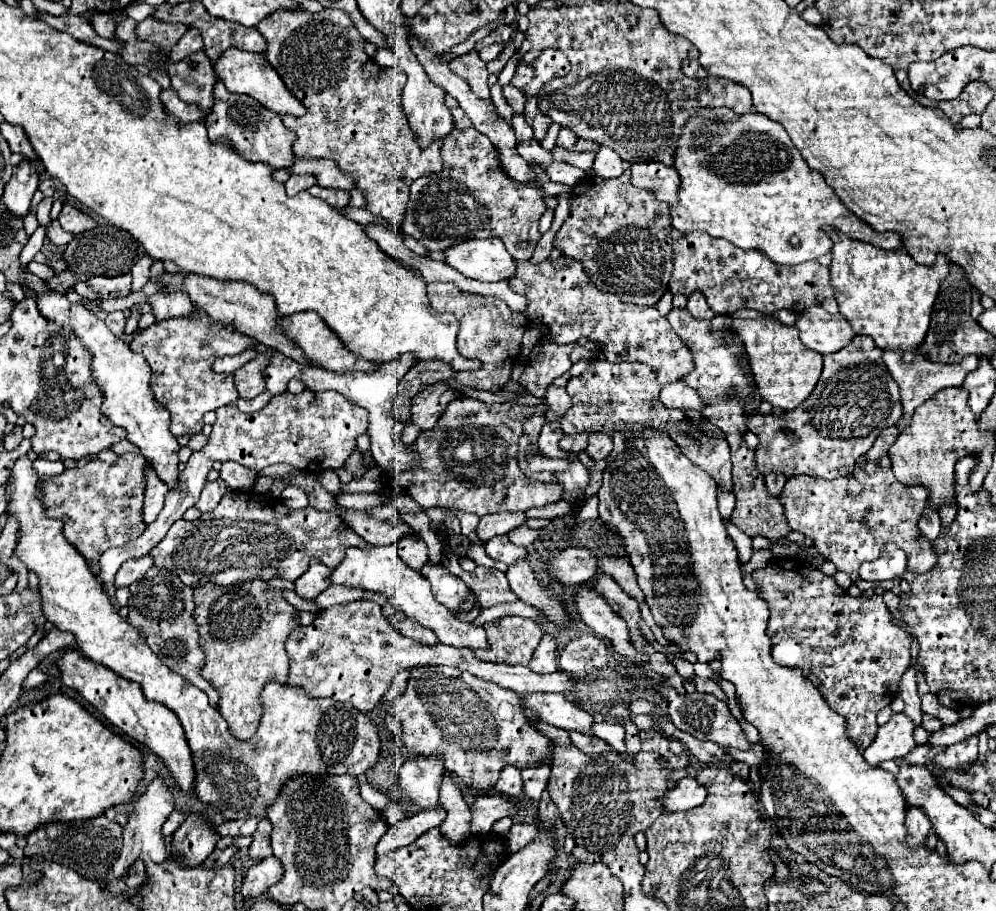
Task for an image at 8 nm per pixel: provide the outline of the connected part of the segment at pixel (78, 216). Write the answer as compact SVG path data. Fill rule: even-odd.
M69 203L63 205L63 211L61 211L61 215L59 215L59 223L61 223L61 227L63 227L65 231L69 231L69 233L73 233L73 235L83 233L83 231L89 231L89 229L95 229L95 225L97 225L89 215L81 213L79 209L75 209L75 207L69 205Z

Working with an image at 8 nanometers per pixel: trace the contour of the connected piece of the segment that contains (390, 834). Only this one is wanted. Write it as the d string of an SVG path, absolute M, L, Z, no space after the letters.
M443 807L425 809L425 811L419 811L419 813L403 819L403 821L399 821L397 825L391 825L387 829L387 833L379 839L379 843L375 847L375 855L383 857L385 853L389 853L397 847L405 847L405 845L413 843L427 829L439 827L443 823L445 815L447 815L447 811Z

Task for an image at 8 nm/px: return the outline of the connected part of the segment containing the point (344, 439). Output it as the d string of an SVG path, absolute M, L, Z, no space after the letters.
M305 389L297 395L281 393L281 395L273 395L271 401L255 413L243 413L237 409L235 403L219 407L215 413L217 413L217 421L213 423L213 431L209 435L207 445L191 453L189 461L185 463L185 469L177 479L177 485L167 493L165 507L155 519L155 523L151 523L141 533L139 539L121 547L113 547L101 555L99 575L97 575L97 581L101 585L113 583L115 573L125 561L147 555L167 535L169 527L177 519L181 519L189 507L197 503L197 497L207 481L207 473L211 471L213 461L235 461L255 471L261 471L269 465L287 463L299 471L317 475L327 469L341 469L347 457L357 449L355 439L367 433L367 425L369 425L367 411L357 405L351 405L337 391Z

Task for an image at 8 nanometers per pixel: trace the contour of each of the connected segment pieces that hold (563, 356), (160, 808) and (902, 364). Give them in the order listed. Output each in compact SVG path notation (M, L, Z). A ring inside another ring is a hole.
M539 341L529 355L529 367L525 367L519 379L521 387L535 397L543 397L547 385L553 383L555 377L567 373L573 365L569 359L573 347L575 343L553 345L549 341Z
M155 779L145 795L137 801L135 805L135 813L129 817L127 825L123 827L123 849L121 849L121 855L119 859L113 863L113 875L115 879L121 879L129 873L129 869L135 865L135 861L139 859L141 853L149 853L151 861L155 863L163 863L165 857L167 857L167 851L165 851L165 843L163 843L163 837L161 837L161 825L163 821L169 817L169 813L173 811L173 801L171 801L171 793L167 791L167 787L163 785L161 779Z
M885 351L883 353L883 361L891 373L891 377L895 379L895 383L899 385L901 389L901 407L903 407L903 415L899 419L899 423L895 425L897 431L903 431L905 425L909 425L909 417L913 415L915 407L919 407L921 403L925 403L927 399L931 399L937 391L945 389L945 387L961 387L965 375L973 369L977 369L979 357L965 357L965 361L961 363L955 363L955 365L935 365L931 361L927 361L925 357L921 357L919 353L891 353L891 351Z

